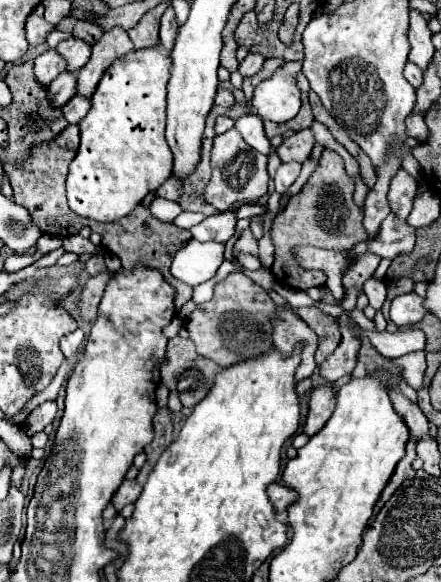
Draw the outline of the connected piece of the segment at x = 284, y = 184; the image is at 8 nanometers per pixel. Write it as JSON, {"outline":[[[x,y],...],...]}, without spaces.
{"outline":[[[282,163],[276,177],[274,177],[274,189],[276,193],[284,195],[288,191],[288,187],[298,179],[298,173],[300,173],[300,163]]]}

